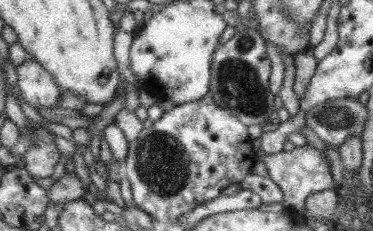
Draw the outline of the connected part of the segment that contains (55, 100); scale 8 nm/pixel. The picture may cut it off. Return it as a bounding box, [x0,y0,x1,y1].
[16,59,63,108]

